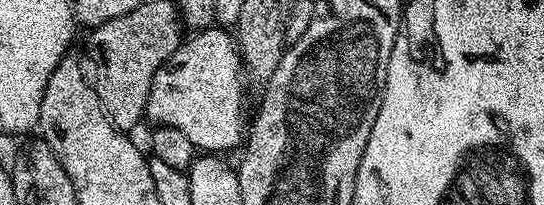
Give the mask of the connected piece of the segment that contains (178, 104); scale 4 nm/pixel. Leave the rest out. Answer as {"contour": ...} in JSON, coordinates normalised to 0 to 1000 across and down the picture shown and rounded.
{"contour":[[[401,122],[393,132],[379,132],[379,141],[373,151],[360,151],[349,180],[338,185],[333,224],[327,229],[318,259],[318,278],[311,278],[311,298],[303,298],[303,317],[296,317],[296,337],[289,337],[289,356],[281,376],[281,415],[274,434],[270,537],[267,546],[268,576],[272,585],[279,580],[279,605],[296,620],[333,629],[333,649],[340,649],[340,668],[347,668],[347,688],[355,688],[355,707],[368,741],[417,746],[410,737],[428,732],[430,717],[438,707],[438,698],[441,712],[441,702],[445,702],[450,678],[450,600],[447,620],[447,385],[450,405],[447,293],[439,278],[439,234],[436,224],[434,195],[428,185],[426,156]]]}

